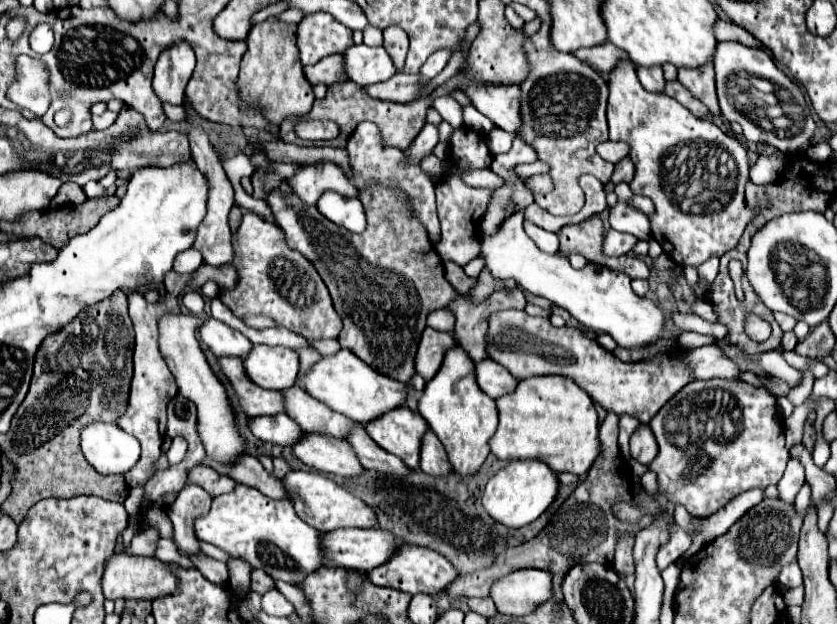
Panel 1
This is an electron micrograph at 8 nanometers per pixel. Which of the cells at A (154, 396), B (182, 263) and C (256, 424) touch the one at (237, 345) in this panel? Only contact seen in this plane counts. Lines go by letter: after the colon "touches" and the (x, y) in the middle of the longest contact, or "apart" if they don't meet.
A: apart
B: apart
C: apart

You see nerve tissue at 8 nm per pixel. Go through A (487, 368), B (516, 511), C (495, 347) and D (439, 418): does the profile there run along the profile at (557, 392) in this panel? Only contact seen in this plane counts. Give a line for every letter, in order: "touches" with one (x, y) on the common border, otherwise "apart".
A: touches (507, 393)
B: touches (537, 460)
C: touches (566, 377)
D: touches (496, 426)

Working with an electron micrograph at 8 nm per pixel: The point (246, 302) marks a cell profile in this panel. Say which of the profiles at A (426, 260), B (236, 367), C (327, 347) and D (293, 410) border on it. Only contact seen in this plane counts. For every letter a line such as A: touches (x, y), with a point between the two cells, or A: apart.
A: touches (316, 271)
B: apart
C: touches (323, 338)
D: apart

